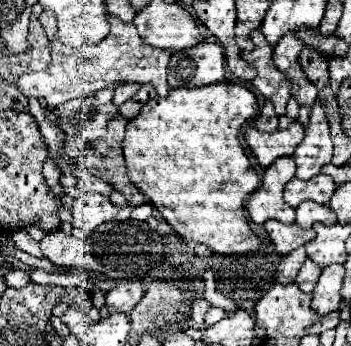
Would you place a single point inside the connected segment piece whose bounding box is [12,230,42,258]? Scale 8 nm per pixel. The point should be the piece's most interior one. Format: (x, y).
(23, 242)

